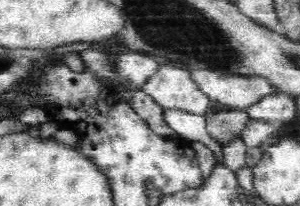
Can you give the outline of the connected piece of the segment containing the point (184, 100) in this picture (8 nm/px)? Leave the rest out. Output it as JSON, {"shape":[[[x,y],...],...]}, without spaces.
{"shape":[[[159,63],[158,71],[143,87],[164,108],[178,109],[191,114],[204,115],[210,98],[194,81],[193,72],[176,63]]]}

